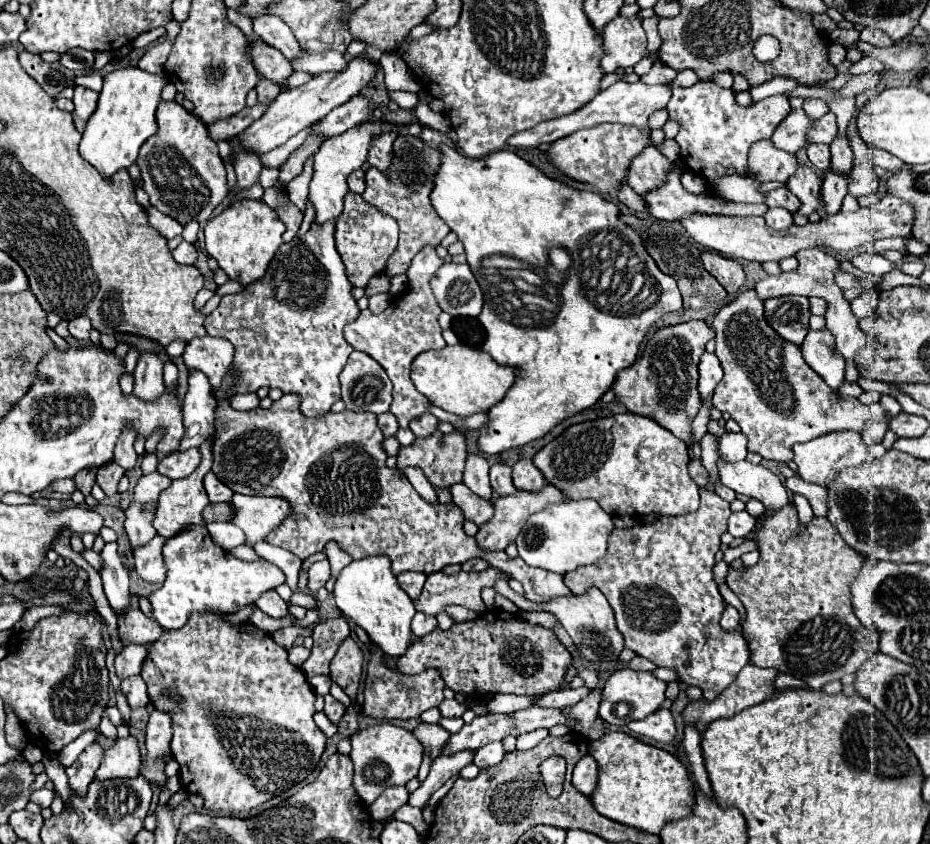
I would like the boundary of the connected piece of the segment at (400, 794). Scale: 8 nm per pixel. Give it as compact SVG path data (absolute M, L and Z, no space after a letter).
M399 786L399 788L387 788L371 806L367 806L371 820L389 820L393 818L393 814L407 804L409 792L407 788Z

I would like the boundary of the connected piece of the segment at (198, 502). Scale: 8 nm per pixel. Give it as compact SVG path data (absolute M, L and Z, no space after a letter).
M209 438L199 450L203 454L203 460L199 464L199 468L183 478L183 480L173 480L171 486L161 494L159 498L159 506L157 506L157 514L155 514L155 520L153 520L153 528L157 530L157 534L161 534L163 538L173 538L175 534L179 534L185 526L205 526L205 520L203 520L203 510L205 506L209 504L209 498L207 498L207 492L203 488L203 476L211 470L211 464L213 464L213 458L211 458L211 442L213 438Z

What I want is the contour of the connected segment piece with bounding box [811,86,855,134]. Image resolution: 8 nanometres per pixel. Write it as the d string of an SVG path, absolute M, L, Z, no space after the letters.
M811 86L811 88L815 92L815 98L825 98L829 102L831 112L837 116L837 124L839 124L837 134L845 134L847 124L855 112L855 98L837 98L835 90L825 90L825 88L815 88L815 86Z

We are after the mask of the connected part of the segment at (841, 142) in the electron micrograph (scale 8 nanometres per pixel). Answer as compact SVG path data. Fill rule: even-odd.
M847 136L835 138L831 142L831 168L829 170L837 170L839 174L847 176L851 166L853 166L853 152L849 148Z

